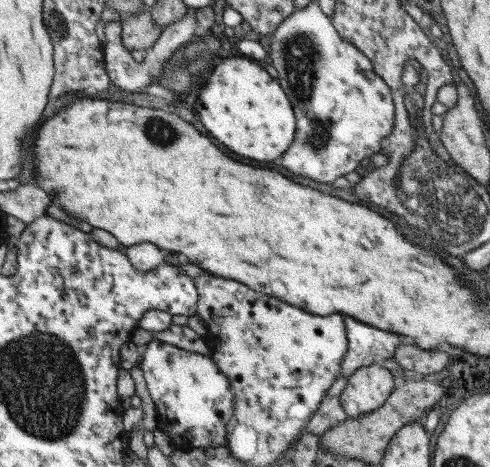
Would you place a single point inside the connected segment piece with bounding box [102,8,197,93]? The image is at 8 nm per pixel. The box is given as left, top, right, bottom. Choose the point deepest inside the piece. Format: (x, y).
(127, 75)

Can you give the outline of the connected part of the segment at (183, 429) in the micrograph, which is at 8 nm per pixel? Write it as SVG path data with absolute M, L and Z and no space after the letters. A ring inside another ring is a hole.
M154 339L147 345L141 368L158 410L158 422L167 424L173 436L175 448L190 446L191 449L217 448L229 444L227 424L235 416L235 393L225 371L219 369L212 356L190 352L177 346ZM179 435L190 437L184 444Z

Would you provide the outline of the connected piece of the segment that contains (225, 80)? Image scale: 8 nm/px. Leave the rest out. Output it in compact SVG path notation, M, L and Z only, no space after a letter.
M239 53L222 59L199 91L197 108L203 124L217 140L245 158L257 162L273 162L279 156L282 158L295 138L294 103L289 102L279 82L262 63Z

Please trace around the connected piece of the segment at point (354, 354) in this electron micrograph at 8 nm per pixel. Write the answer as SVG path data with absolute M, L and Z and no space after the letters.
M343 316L347 349L339 363L339 376L349 376L355 369L373 363L375 356L389 358L395 347L401 344L401 336L377 330L369 324L363 324L354 318Z

